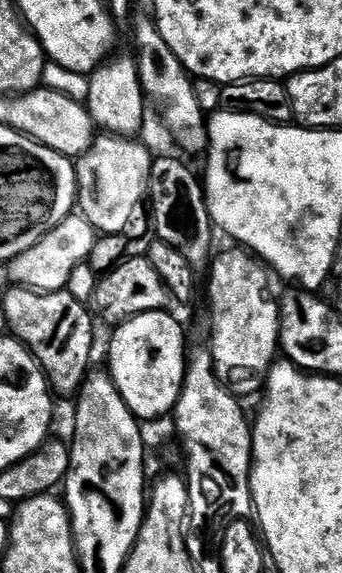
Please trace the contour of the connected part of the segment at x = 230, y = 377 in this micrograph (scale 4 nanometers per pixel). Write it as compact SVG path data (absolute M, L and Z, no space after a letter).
M235 250L224 251L211 260L210 274L206 279L208 280L206 307L211 311L210 350L212 363L216 367L216 376L233 395L245 397L244 395L252 395L259 387L261 390L267 384L268 372L271 371L272 364L277 362L280 347L280 303L272 296L272 287L268 284L269 272L265 264L247 250Z

